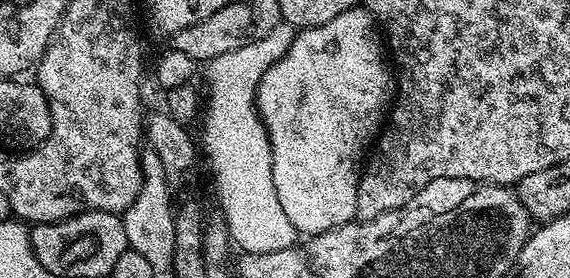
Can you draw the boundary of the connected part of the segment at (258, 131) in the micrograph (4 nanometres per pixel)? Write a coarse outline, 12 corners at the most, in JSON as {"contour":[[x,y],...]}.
{"contour":[[294,36],[208,62],[199,141],[225,193],[232,244],[291,249],[297,228],[275,195],[259,79]]}

